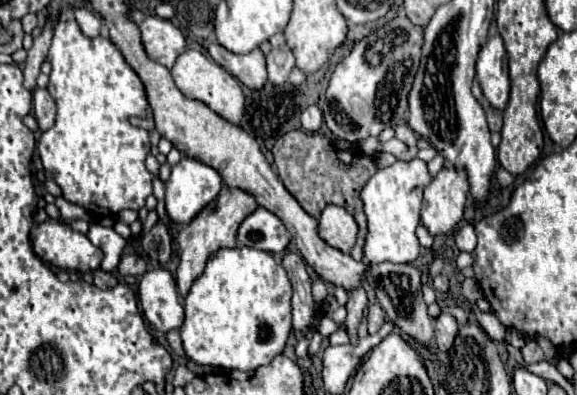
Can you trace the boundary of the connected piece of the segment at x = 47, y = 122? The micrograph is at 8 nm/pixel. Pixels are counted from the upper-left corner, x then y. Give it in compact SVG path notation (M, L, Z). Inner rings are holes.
M34 90L34 114L38 120L38 126L42 132L50 130L54 126L54 116L56 116L56 104L50 98L48 90Z

